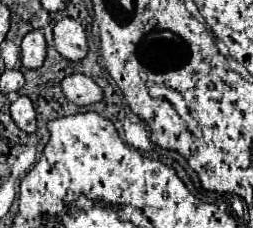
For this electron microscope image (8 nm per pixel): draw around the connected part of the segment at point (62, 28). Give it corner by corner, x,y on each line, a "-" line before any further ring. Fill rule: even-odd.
63,17
53,27
53,45
69,61
81,61
87,55
87,35
79,21

